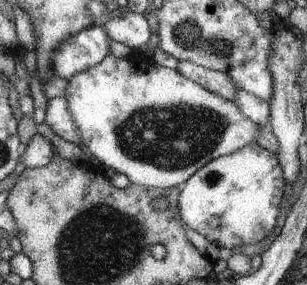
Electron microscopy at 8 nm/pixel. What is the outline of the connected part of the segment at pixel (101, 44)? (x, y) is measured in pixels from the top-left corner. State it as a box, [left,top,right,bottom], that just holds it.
[53,26,110,79]

